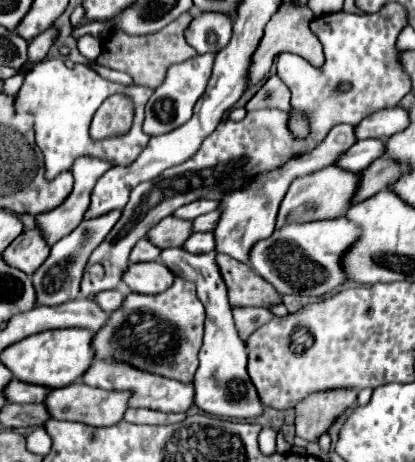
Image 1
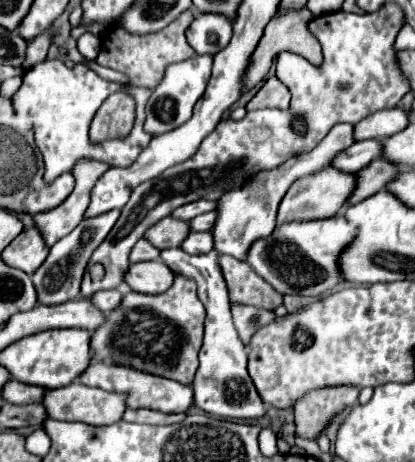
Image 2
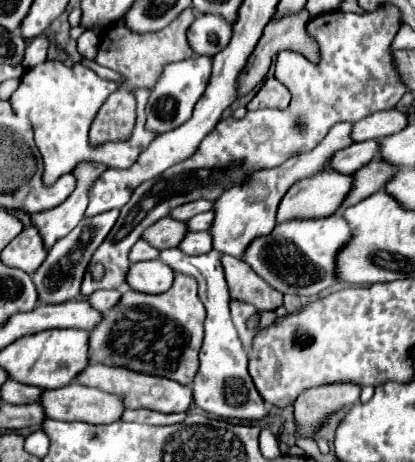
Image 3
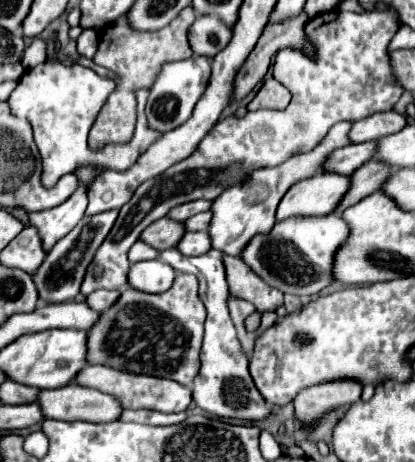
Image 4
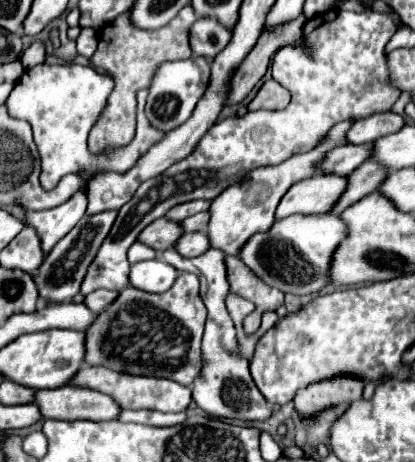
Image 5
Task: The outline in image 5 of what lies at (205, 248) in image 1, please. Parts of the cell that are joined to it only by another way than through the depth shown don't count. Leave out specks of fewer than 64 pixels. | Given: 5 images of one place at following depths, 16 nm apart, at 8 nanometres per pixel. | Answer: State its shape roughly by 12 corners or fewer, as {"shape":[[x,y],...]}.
{"shape":[[206,232],[182,234],[174,248],[196,258],[210,248]]}

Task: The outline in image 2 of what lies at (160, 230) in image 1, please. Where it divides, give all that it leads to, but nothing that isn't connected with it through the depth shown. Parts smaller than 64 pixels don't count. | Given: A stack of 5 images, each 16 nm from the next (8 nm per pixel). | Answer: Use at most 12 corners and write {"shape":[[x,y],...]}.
{"shape":[[176,218],[156,222],[144,238],[164,250],[180,246],[188,222]]}

